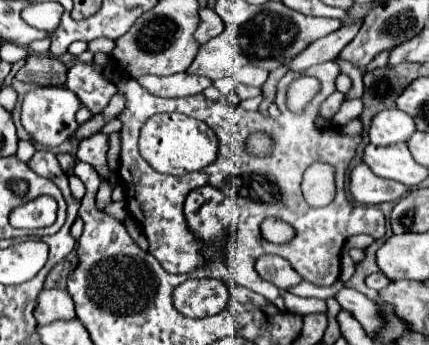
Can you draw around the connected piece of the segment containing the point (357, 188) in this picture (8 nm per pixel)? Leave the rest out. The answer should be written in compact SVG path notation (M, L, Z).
M362 162L350 172L350 194L358 204L382 204L406 194L406 186L396 180L376 178Z

